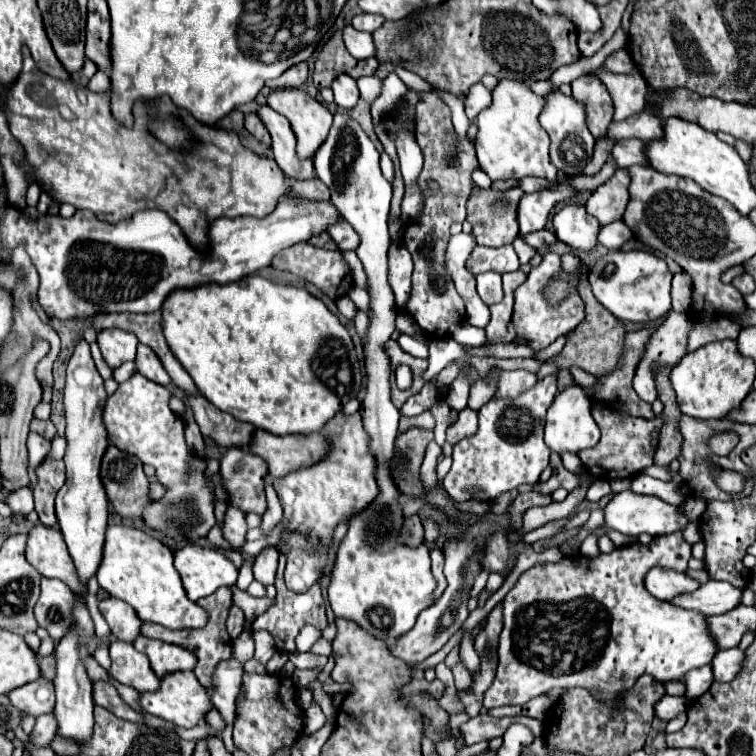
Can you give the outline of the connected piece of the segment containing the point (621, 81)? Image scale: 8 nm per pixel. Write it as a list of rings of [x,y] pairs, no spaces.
[[[597,68],[591,74],[595,74],[611,92],[615,102],[615,116],[613,120],[625,120],[633,114],[639,114],[645,110],[645,94],[649,92],[643,76],[639,70],[635,70],[631,76],[609,72],[607,68]]]

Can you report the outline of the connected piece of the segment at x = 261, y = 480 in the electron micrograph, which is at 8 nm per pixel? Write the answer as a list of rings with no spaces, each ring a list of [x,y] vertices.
[[[227,448],[223,450],[219,472],[231,504],[243,512],[265,514],[265,478],[269,470],[263,458],[241,448]]]

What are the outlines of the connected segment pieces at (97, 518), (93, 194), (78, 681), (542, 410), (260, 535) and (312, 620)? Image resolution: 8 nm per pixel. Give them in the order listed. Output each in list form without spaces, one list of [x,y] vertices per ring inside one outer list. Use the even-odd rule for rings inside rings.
[[[81,338],[66,368],[63,406],[67,418],[65,430],[67,450],[63,462],[67,466],[67,482],[57,492],[59,526],[83,584],[87,584],[87,580],[97,572],[101,564],[105,528],[109,520],[109,500],[99,476],[101,458],[109,446],[107,428],[103,424],[103,408],[107,392],[103,388],[103,378],[99,376],[91,357],[90,345]]]
[[[23,48],[23,72],[17,78],[15,84],[11,84],[7,90],[1,92],[3,100],[3,110],[9,120],[11,134],[25,146],[27,150],[27,162],[33,166],[33,172],[29,178],[39,180],[41,186],[55,196],[59,202],[73,204],[77,210],[93,210],[101,220],[109,224],[117,224],[121,220],[131,218],[139,210],[147,208],[157,208],[169,214],[173,222],[179,224],[183,230],[185,238],[191,240],[197,250],[209,248],[209,224],[217,218],[237,218],[237,216],[255,216],[263,218],[267,216],[279,202],[281,196],[289,192],[287,178],[279,170],[273,158],[263,158],[257,156],[255,152],[243,148],[239,136],[235,132],[227,130],[217,130],[211,126],[203,126],[197,122],[189,112],[179,110],[169,96],[159,98],[157,102],[137,102],[133,108],[135,114],[135,126],[133,128],[123,128],[115,122],[111,108],[109,108],[109,98],[101,94],[91,94],[85,106],[79,102],[75,94],[75,86],[71,82],[61,82],[53,80],[45,74],[35,72],[35,64],[31,60],[31,54],[27,48]],[[67,106],[69,116],[61,114],[61,108]],[[149,114],[157,116],[167,116],[167,114],[179,114],[183,122],[191,128],[193,136],[201,142],[199,150],[181,154],[181,152],[171,152],[167,150],[165,144],[161,144],[157,138],[153,138],[147,130],[147,120]]]
[[[79,596],[79,604],[73,610],[73,620],[75,628],[59,642],[55,648],[57,654],[57,676],[53,680],[55,684],[55,694],[57,694],[57,704],[55,704],[55,720],[57,720],[57,736],[63,736],[73,742],[87,742],[93,734],[93,696],[91,696],[91,678],[87,676],[87,670],[83,666],[83,658],[89,656],[87,652],[87,642],[91,640],[95,628],[93,620],[89,616],[89,610],[85,606],[85,600]]]
[[[549,374],[543,380],[537,380],[537,384],[517,398],[499,398],[493,396],[481,410],[479,410],[479,430],[475,436],[463,438],[453,446],[453,466],[449,474],[443,480],[443,486],[447,494],[455,502],[465,502],[471,498],[479,498],[483,502],[493,502],[503,492],[509,492],[517,488],[519,484],[533,484],[539,480],[539,474],[549,464],[549,448],[543,442],[543,424],[545,414],[549,406],[553,404],[553,398],[557,394],[557,376]]]
[[[339,412],[335,420],[329,420],[327,428],[323,428],[323,434],[329,438],[331,450],[321,462],[311,468],[291,472],[289,476],[277,478],[273,482],[283,506],[283,518],[269,534],[261,532],[261,528],[249,530],[247,544],[243,546],[247,554],[257,556],[263,548],[277,544],[283,538],[285,528],[287,532],[299,532],[309,544],[331,544],[337,524],[349,522],[377,498],[377,462],[369,450],[369,434],[363,428],[361,414],[355,412],[351,416],[345,416],[343,412]]]
[[[281,554],[279,556],[279,570],[277,570],[277,578],[275,578],[275,588],[277,588],[277,602],[275,606],[271,606],[265,614],[261,614],[255,622],[253,622],[253,628],[261,628],[261,630],[267,630],[273,640],[275,640],[275,648],[279,652],[295,652],[295,638],[299,634],[299,630],[307,624],[315,626],[315,628],[325,628],[327,626],[327,618],[325,618],[325,600],[321,596],[321,584],[315,582],[313,588],[309,588],[307,592],[303,594],[295,594],[291,590],[287,590],[285,582],[283,582],[283,568],[285,568],[285,562],[287,562],[287,556]],[[321,622],[325,622],[321,626]]]

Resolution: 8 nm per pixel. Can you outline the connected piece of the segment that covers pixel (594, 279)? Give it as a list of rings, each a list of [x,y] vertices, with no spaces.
[[[641,250],[609,252],[597,260],[589,272],[589,284],[595,298],[617,320],[633,324],[653,324],[665,318],[665,314],[671,310],[671,278],[673,274],[661,258]]]

